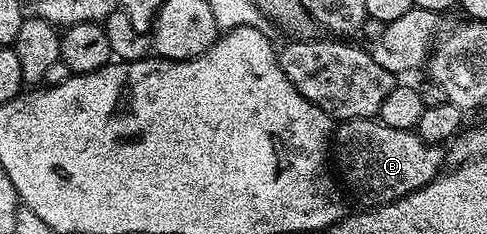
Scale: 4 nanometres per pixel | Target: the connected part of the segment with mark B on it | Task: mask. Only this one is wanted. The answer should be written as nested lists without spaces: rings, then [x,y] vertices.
[[[378,118],[373,120],[345,120],[333,132],[333,164],[339,167],[338,175],[343,175],[342,183],[347,183],[346,191],[360,200],[360,205],[379,208],[382,204],[391,204],[403,196],[421,190],[436,176],[441,167],[431,157],[432,149],[419,137],[415,130],[393,130],[393,126],[385,126]]]

